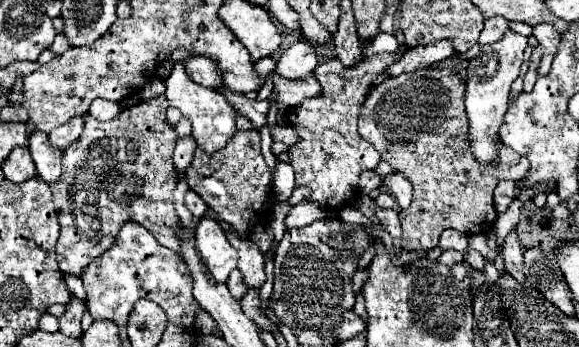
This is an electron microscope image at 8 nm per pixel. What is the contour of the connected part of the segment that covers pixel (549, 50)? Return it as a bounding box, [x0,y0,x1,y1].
[533,23,561,75]

